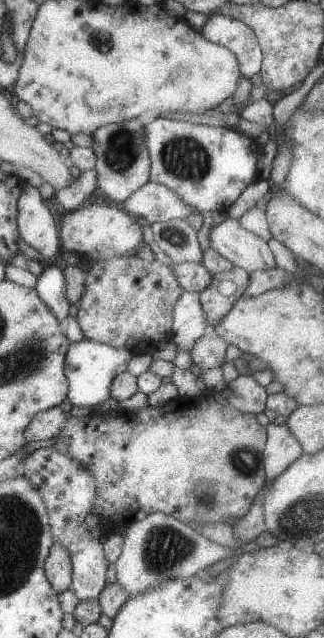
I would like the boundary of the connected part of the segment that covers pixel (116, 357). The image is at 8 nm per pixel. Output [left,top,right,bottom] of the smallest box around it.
[64,338,133,408]

